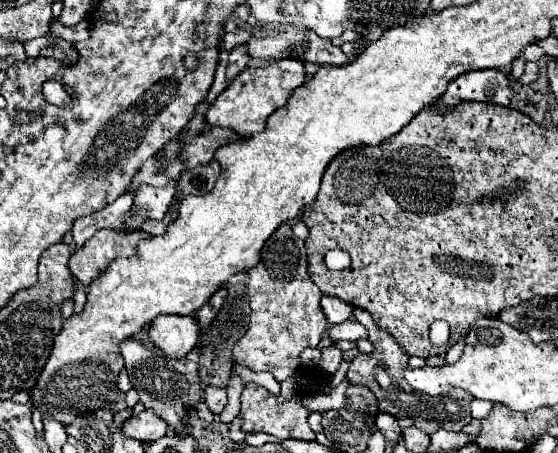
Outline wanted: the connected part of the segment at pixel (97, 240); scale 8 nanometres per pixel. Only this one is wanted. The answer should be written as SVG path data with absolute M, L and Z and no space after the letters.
M101 229L71 255L69 271L77 277L81 285L89 285L109 267L111 261L135 255L137 243L147 237L151 235L143 231L121 233L115 229Z

